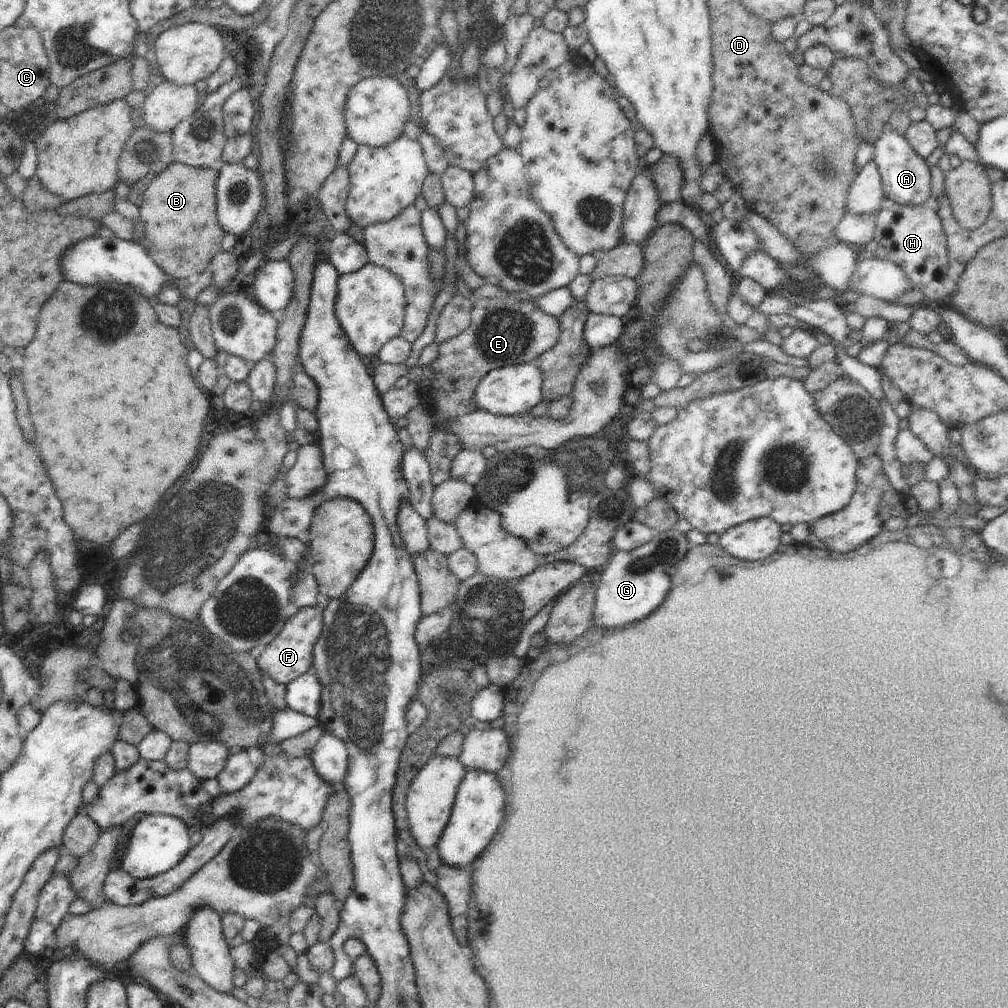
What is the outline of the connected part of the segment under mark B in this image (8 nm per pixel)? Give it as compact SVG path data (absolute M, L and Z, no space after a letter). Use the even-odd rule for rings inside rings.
M174 161L151 181L143 193L139 215L134 220L135 240L148 251L152 260L174 278L190 278L200 274L209 266L209 262L221 251L225 230L217 221L217 178L218 167L191 167Z

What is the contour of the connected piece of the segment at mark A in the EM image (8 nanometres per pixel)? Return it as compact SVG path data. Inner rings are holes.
M888 126L873 147L873 159L881 174L883 191L892 203L922 205L932 196L931 168L912 150L903 136Z

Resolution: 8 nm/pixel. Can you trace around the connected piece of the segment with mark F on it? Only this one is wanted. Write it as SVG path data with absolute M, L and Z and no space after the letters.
M322 606L306 607L290 617L276 639L270 642L257 659L257 666L261 673L282 685L288 685L303 676L313 664L313 649L323 628L323 613Z

